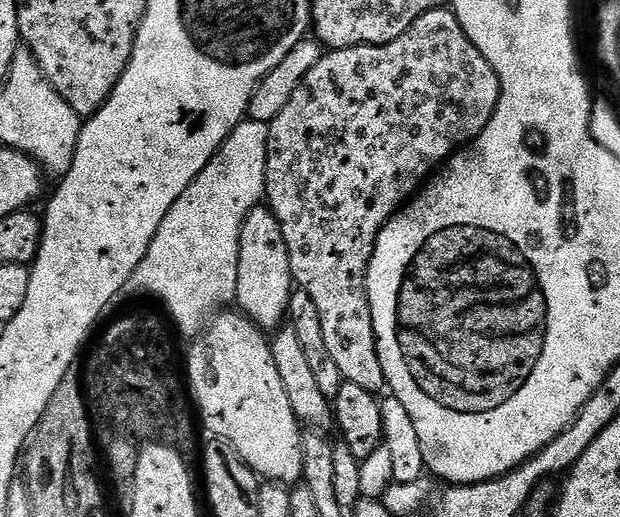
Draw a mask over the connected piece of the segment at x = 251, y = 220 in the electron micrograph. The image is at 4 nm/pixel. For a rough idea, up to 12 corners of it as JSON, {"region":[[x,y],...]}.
{"region":[[269,206],[240,233],[237,310],[259,329],[287,318],[288,245]]}

